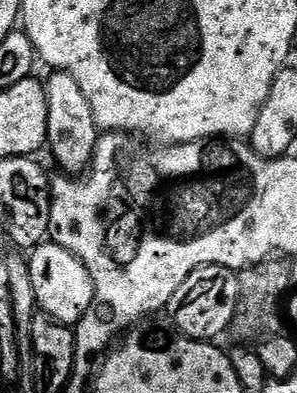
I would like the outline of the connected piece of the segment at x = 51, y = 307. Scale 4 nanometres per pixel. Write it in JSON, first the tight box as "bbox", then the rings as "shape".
{"bbox":[28,240,94,328],"shape":[[[49,240],[29,251],[28,263],[37,309],[55,322],[71,328],[77,326],[94,301],[94,285],[88,268],[84,268],[84,264],[75,254]]]}

